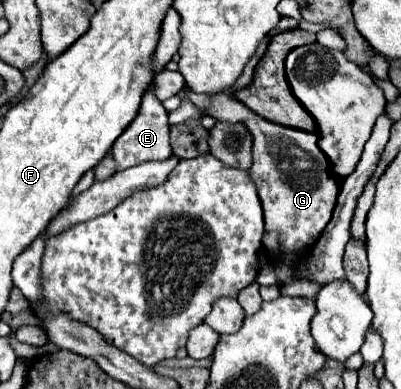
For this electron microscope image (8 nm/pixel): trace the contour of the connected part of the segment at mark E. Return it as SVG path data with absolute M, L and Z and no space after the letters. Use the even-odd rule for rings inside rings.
M154 82L148 86L148 90L142 96L142 104L140 110L136 114L136 118L130 122L130 126L122 132L122 136L114 142L112 146L112 158L116 162L116 170L126 170L128 166L136 166L148 160L166 160L172 156L172 148L168 142L168 112L164 110L162 102L156 98L154 94Z

